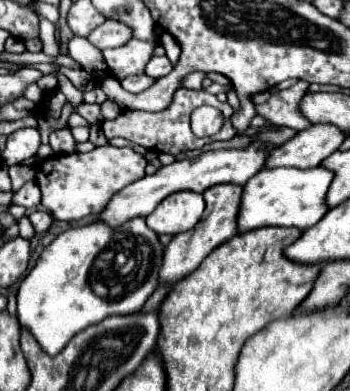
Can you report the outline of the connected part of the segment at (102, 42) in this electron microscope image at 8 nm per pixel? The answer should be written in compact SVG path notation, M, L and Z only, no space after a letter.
M104 21L100 27L96 27L86 39L94 43L98 49L108 49L108 47L120 47L132 37L132 31L118 23L118 21Z

